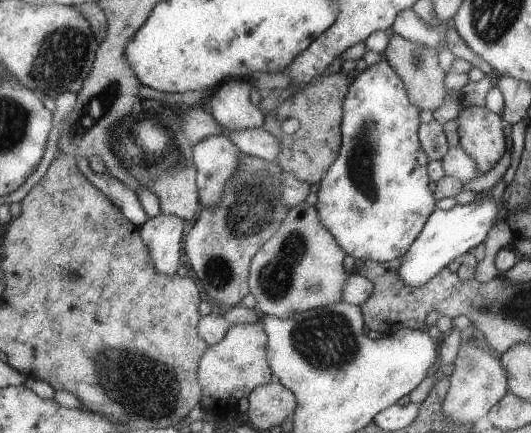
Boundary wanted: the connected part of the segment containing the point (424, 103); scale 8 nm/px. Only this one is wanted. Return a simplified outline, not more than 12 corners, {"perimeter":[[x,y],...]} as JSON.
{"perimeter":[[394,32],[383,58],[414,106],[432,112],[448,90],[437,52]]}

